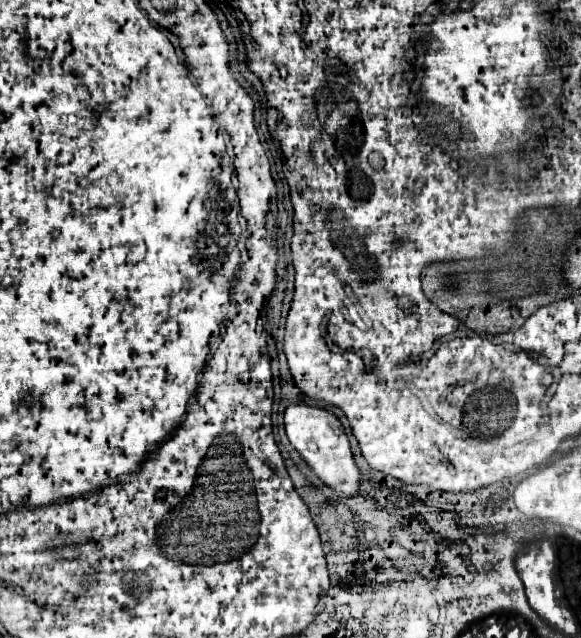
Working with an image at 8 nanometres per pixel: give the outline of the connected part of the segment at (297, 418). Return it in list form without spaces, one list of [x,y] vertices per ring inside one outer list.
[[[294,404],[294,406],[288,406],[284,412],[284,426],[286,426],[290,444],[298,450],[298,454],[306,460],[306,464],[322,480],[322,484],[326,484],[330,490],[344,496],[358,494],[360,480],[362,480],[360,468],[356,466],[348,436],[344,434],[344,428],[334,414],[316,406]]]

